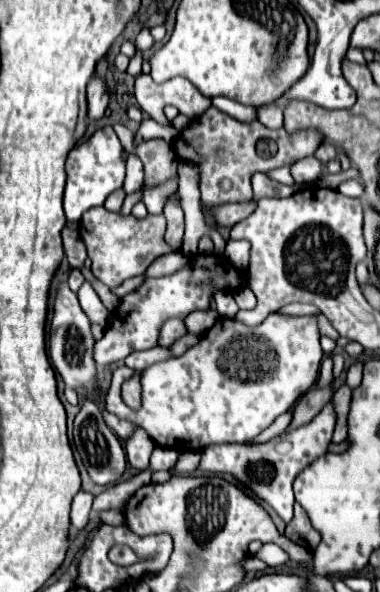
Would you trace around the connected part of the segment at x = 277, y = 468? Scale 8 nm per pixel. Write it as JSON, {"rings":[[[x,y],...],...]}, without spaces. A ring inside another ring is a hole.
{"rings":[[[328,403],[308,425],[294,429],[288,435],[278,435],[262,445],[208,445],[202,449],[202,461],[198,465],[198,473],[202,475],[232,475],[234,481],[244,487],[248,493],[268,501],[276,513],[288,523],[292,519],[292,481],[296,475],[310,465],[316,457],[328,451],[328,443],[332,441],[336,415],[332,405]]]}

